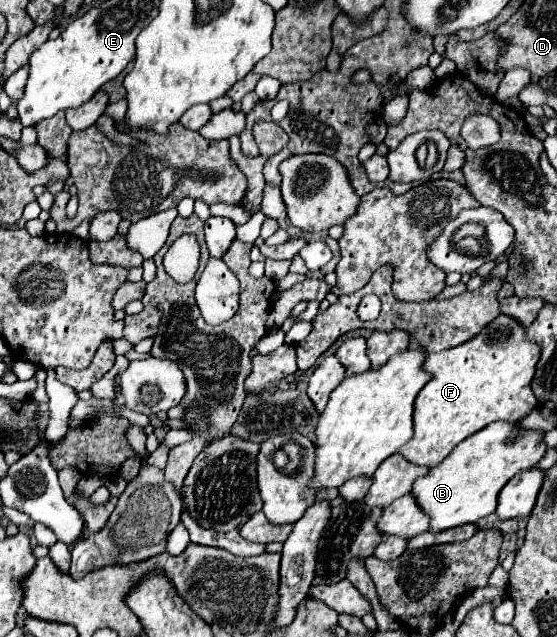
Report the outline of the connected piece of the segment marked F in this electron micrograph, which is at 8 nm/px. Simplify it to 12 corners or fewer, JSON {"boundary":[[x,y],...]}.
{"boundary":[[500,313],[430,353],[400,453],[436,467],[536,405],[540,345]]}

